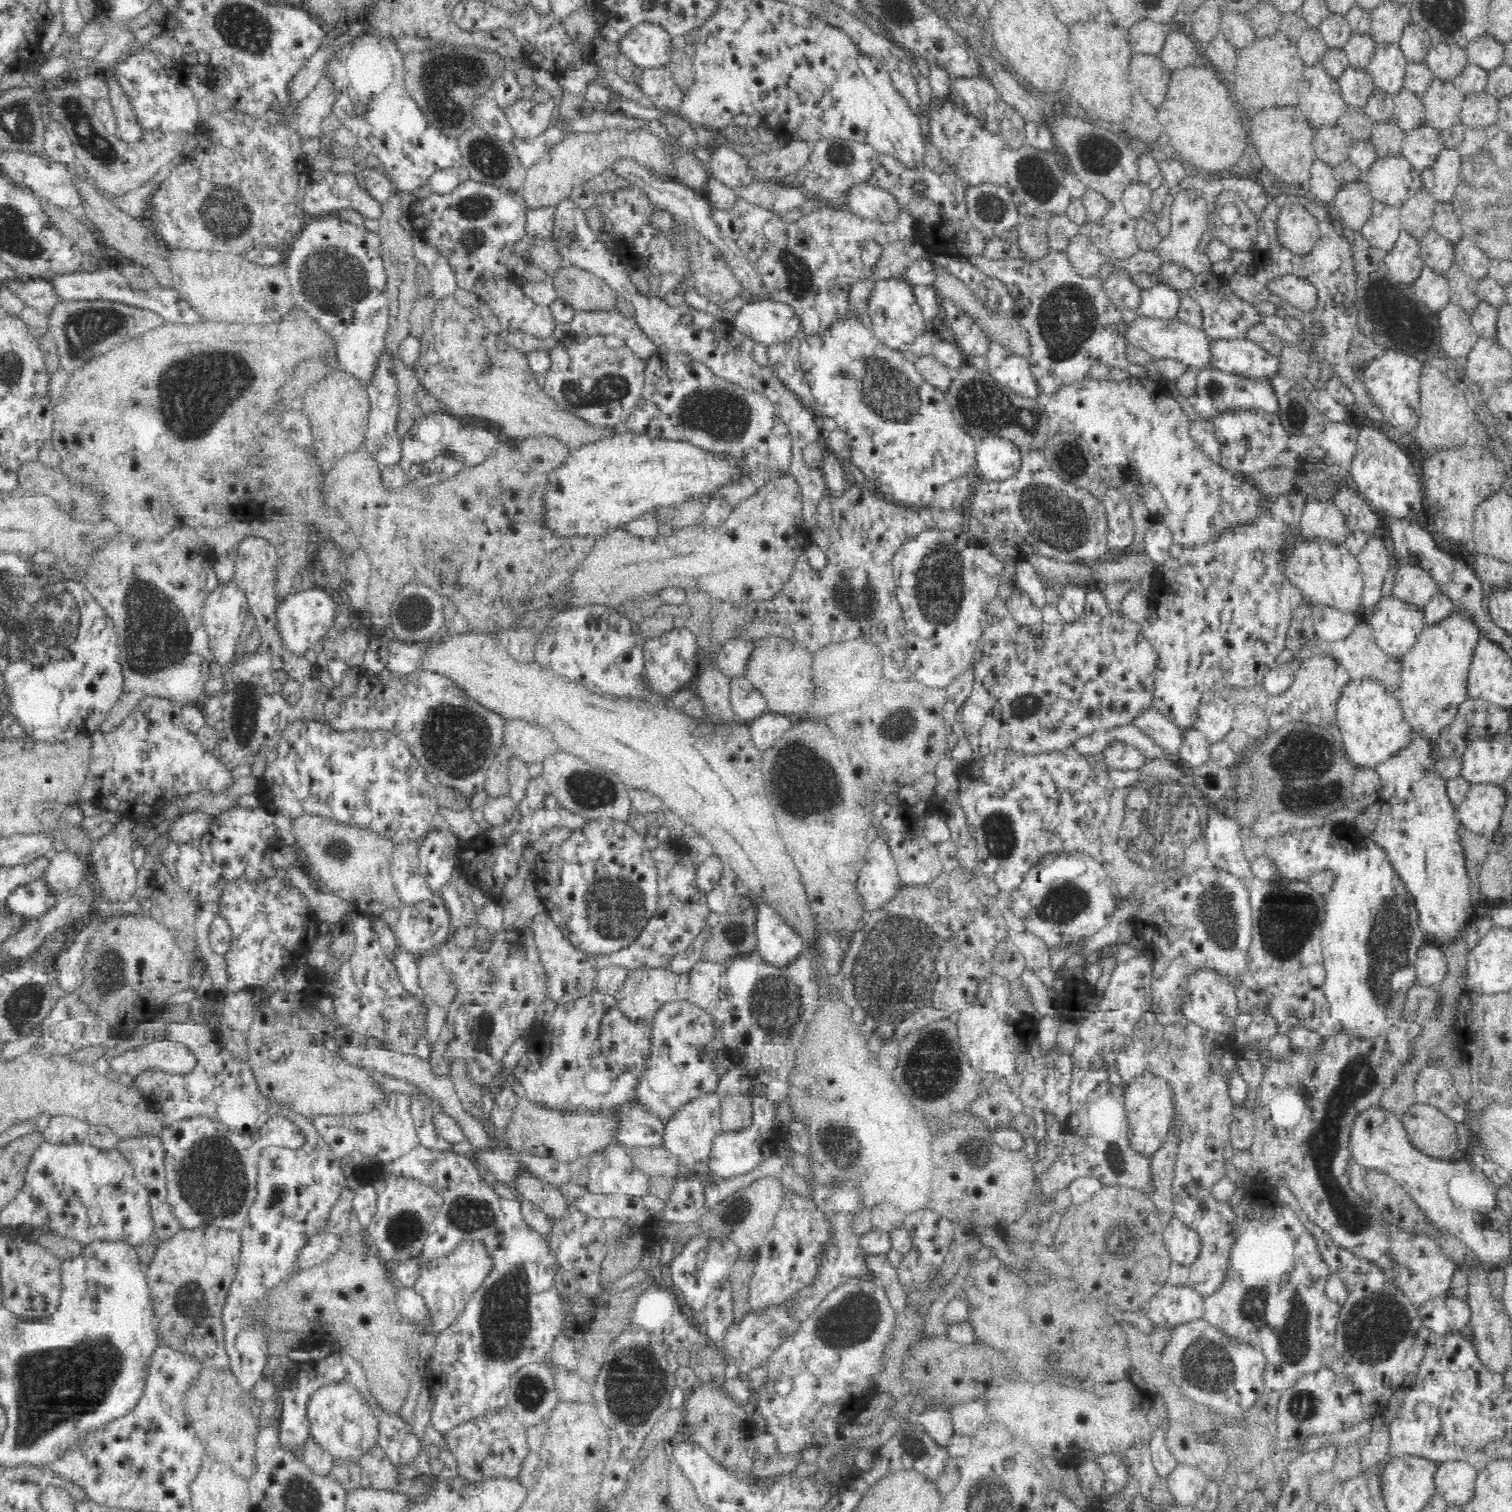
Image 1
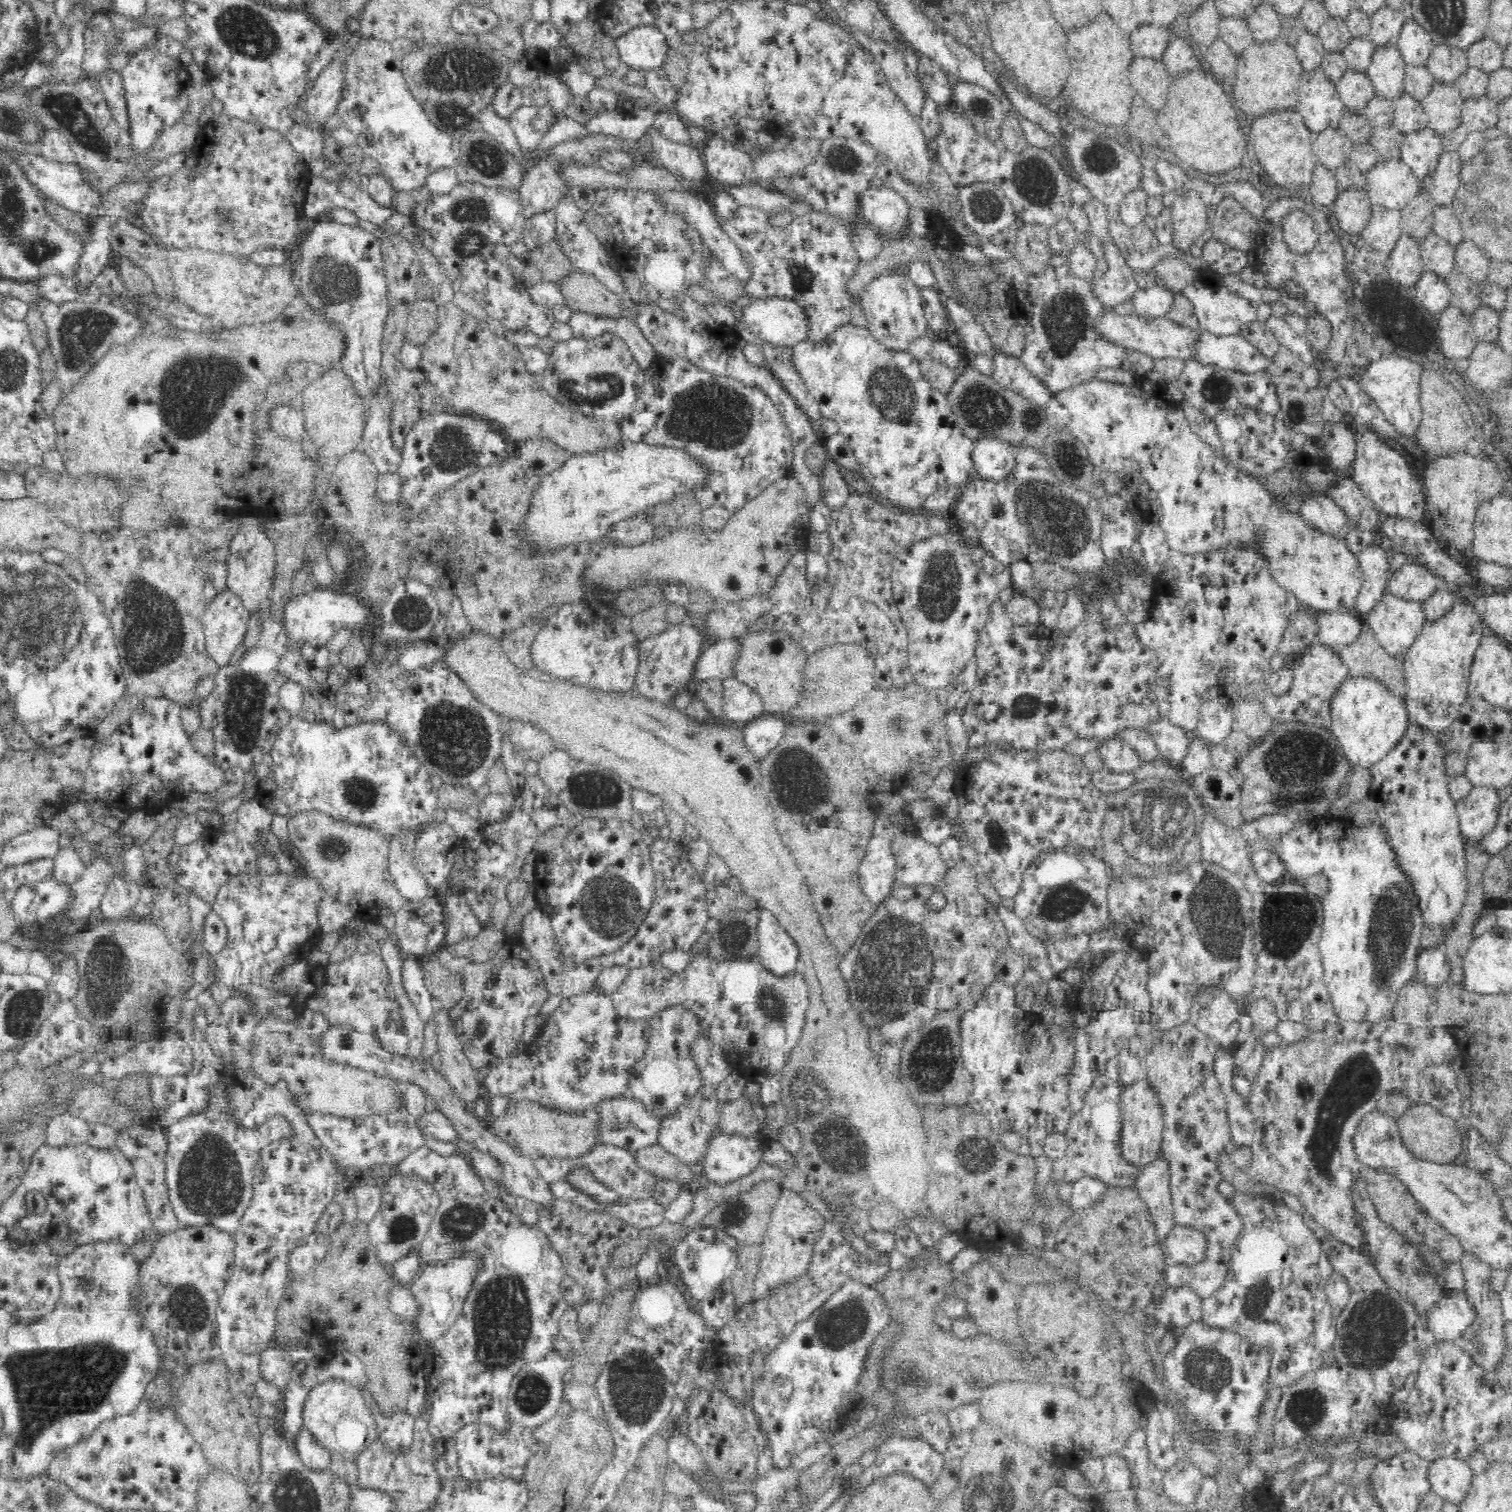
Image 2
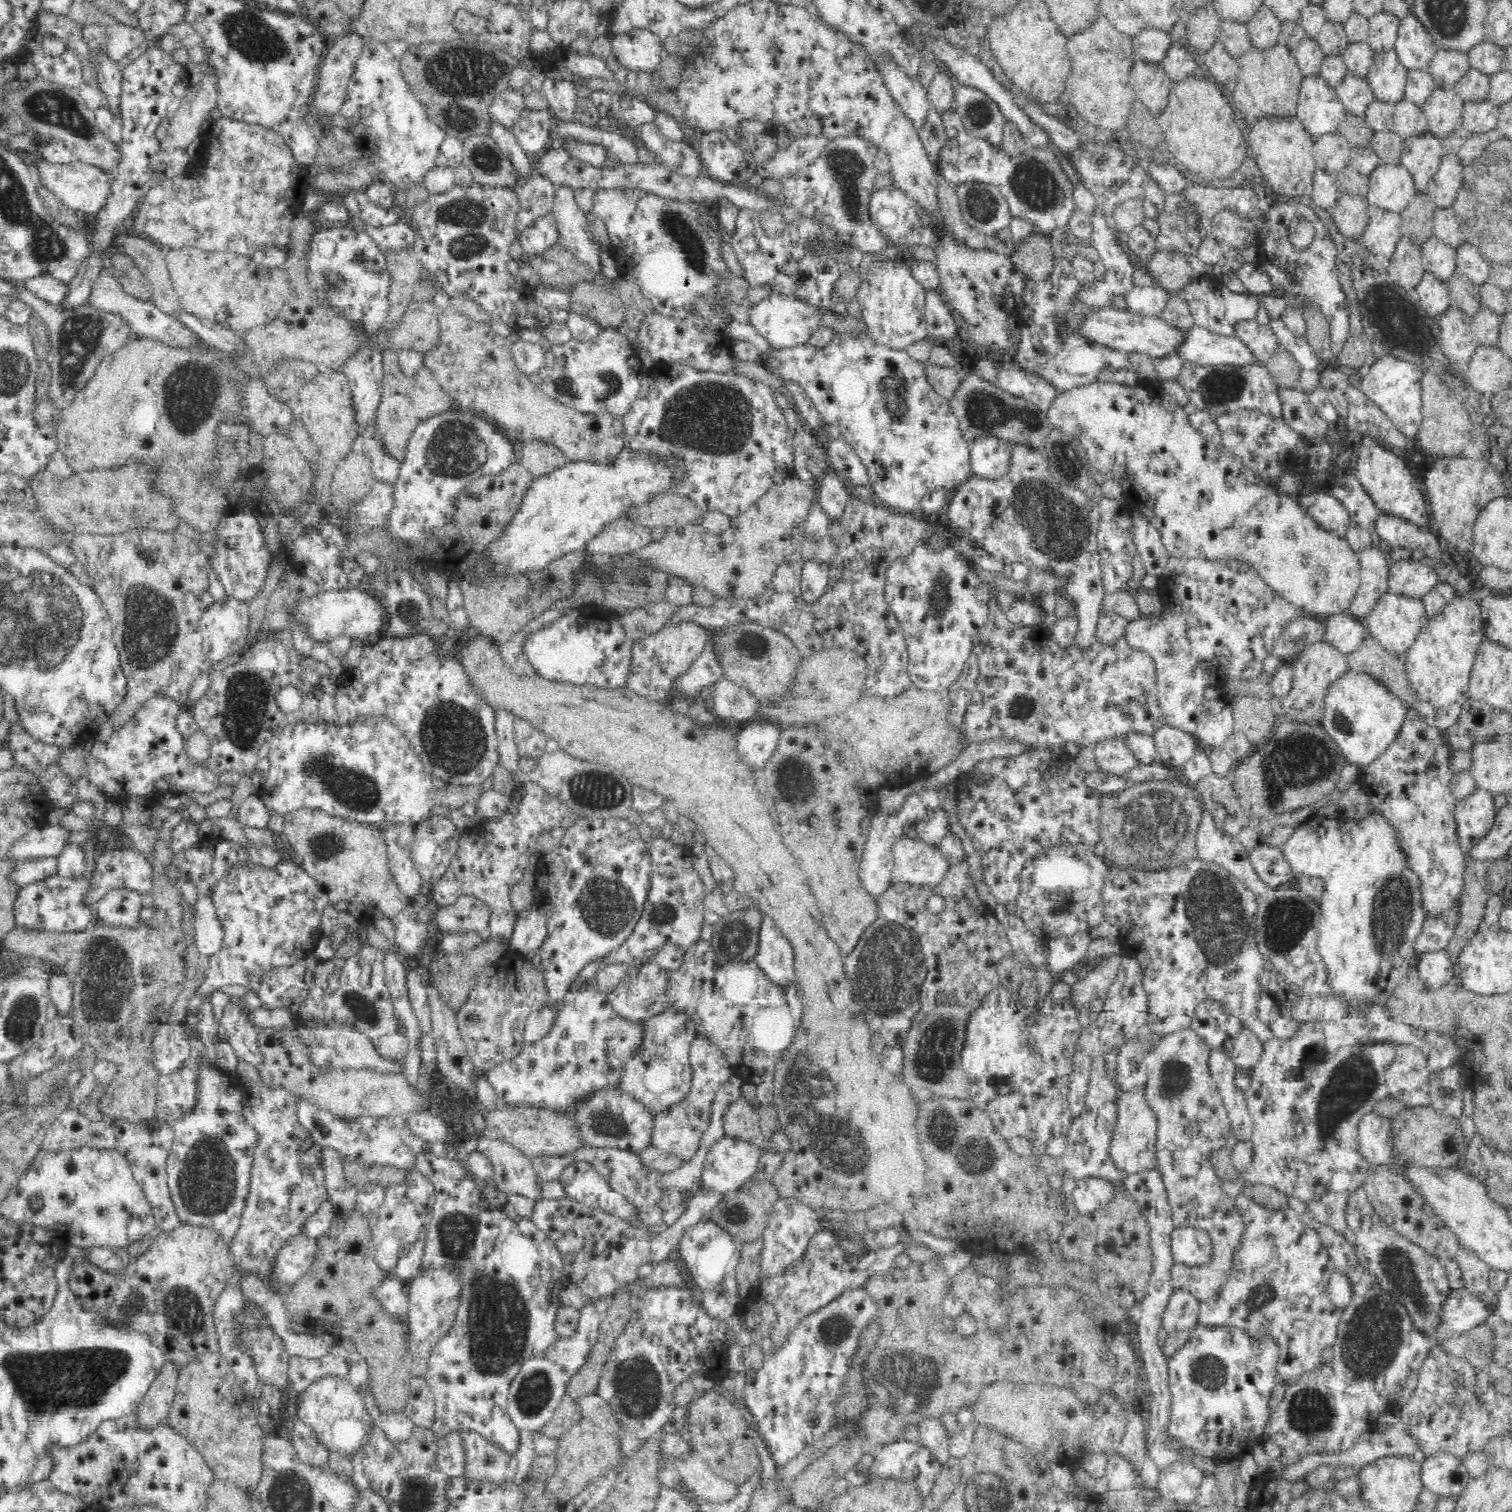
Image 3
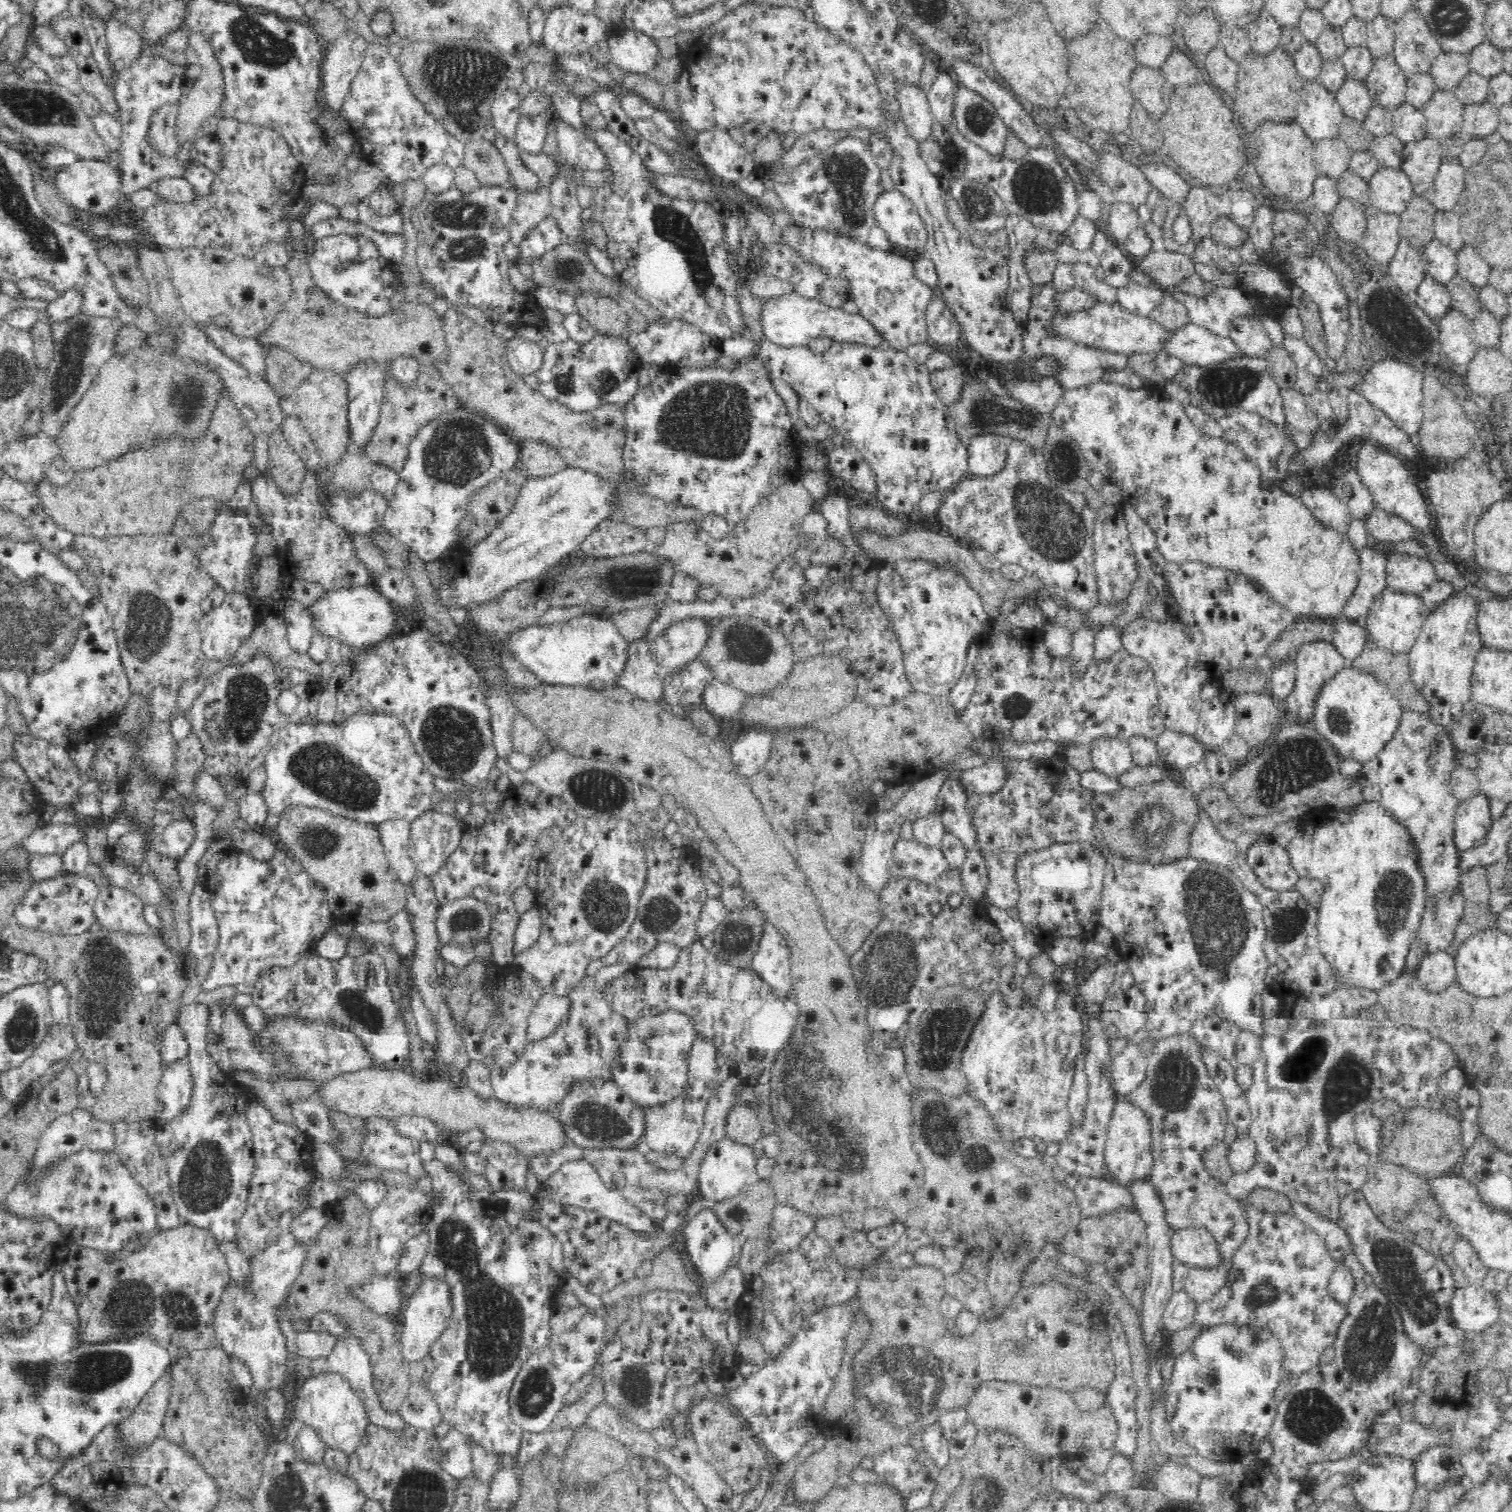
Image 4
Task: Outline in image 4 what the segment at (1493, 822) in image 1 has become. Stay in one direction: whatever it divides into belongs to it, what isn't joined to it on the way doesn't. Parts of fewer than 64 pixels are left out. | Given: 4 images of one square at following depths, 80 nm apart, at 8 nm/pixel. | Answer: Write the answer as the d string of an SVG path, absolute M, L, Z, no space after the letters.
M1482 792L1458 802L1454 819L1454 843L1458 850L1474 848L1490 831L1493 818L1489 797Z

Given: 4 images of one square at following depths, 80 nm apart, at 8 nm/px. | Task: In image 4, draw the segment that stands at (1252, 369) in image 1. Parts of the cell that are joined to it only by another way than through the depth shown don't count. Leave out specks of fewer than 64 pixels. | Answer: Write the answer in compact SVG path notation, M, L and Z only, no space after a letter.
M1192 322L1182 330L1176 330L1176 336L1167 343L1166 352L1184 364L1198 366L1247 357L1230 337L1222 337Z

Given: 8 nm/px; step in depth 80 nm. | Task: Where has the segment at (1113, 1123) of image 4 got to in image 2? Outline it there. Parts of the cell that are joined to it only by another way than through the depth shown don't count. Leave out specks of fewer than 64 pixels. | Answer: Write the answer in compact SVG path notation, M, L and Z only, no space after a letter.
M1140 1080L1123 1088L1122 1092L1122 1149L1123 1156L1138 1165L1146 1166L1158 1158L1164 1138L1164 1109L1160 1093L1153 1082Z

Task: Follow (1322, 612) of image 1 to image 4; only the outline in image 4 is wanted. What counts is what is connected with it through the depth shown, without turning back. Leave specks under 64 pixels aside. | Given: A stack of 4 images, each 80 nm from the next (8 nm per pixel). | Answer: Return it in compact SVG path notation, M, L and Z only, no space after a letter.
M1344 613L1336 615L1336 620L1332 624L1331 643L1347 662L1354 660L1362 652L1368 639L1367 632L1356 623L1356 620L1350 620Z

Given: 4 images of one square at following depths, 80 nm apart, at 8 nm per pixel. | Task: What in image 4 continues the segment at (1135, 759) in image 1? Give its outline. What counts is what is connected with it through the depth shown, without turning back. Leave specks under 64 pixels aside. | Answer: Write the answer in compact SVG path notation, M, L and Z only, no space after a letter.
M1120 737L1093 740L1091 745L1094 768L1110 777L1119 777L1136 764L1133 762L1129 741Z

